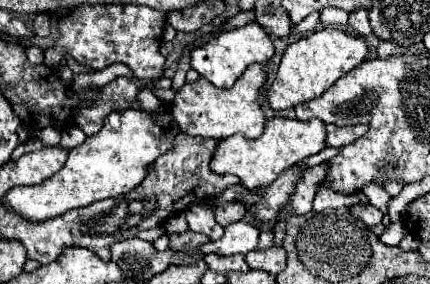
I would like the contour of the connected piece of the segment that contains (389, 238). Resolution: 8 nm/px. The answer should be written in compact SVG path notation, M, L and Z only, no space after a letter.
M391 224L391 226L387 226L385 228L385 232L383 232L383 236L381 236L381 242L383 244L387 244L387 246L399 246L399 242L401 242L401 238L405 236L407 232L405 232L405 228L403 228L403 224Z

